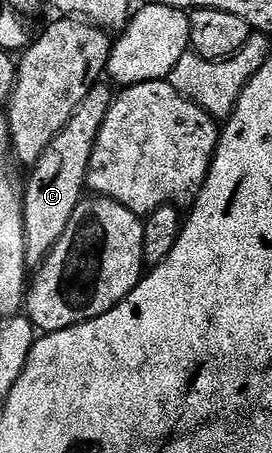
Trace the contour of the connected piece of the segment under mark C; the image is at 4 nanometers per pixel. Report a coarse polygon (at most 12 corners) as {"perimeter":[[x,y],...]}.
{"perimeter":[[100,82],[30,169],[25,262],[38,270],[88,191],[113,92]]}

